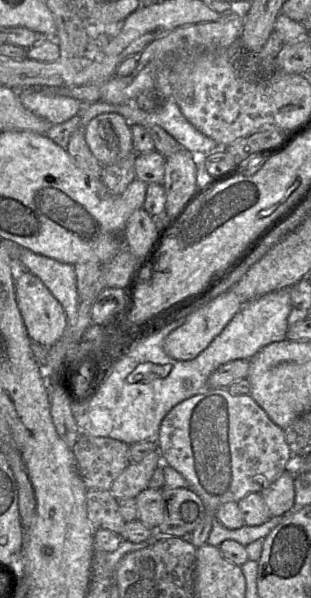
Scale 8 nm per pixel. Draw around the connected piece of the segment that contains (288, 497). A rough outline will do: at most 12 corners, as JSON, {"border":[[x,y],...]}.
{"border":[[285,470],[261,491],[272,517],[295,506],[295,473]]}

